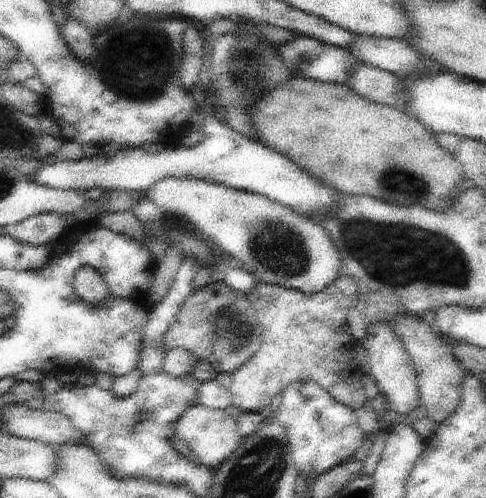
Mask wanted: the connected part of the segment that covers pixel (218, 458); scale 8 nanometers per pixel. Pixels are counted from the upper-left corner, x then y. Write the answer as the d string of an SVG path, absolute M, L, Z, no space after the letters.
M202 405L192 406L177 419L174 436L186 441L189 449L198 456L201 463L214 470L226 462L244 440L244 437L240 436L237 420L230 417L225 409L213 409Z

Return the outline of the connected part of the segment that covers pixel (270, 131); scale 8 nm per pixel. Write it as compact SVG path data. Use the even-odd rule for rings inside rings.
M293 75L286 84L276 86L272 92L264 92L256 100L256 104L252 106L252 122L256 128L254 138L258 142L278 150L292 162L298 162L297 165L312 178L343 194L366 194L400 206L420 204L436 212L446 212L453 203L448 200L450 194L465 178L464 170L454 153L446 150L438 142L434 132L414 115L388 104L362 98L353 88L344 84Z

